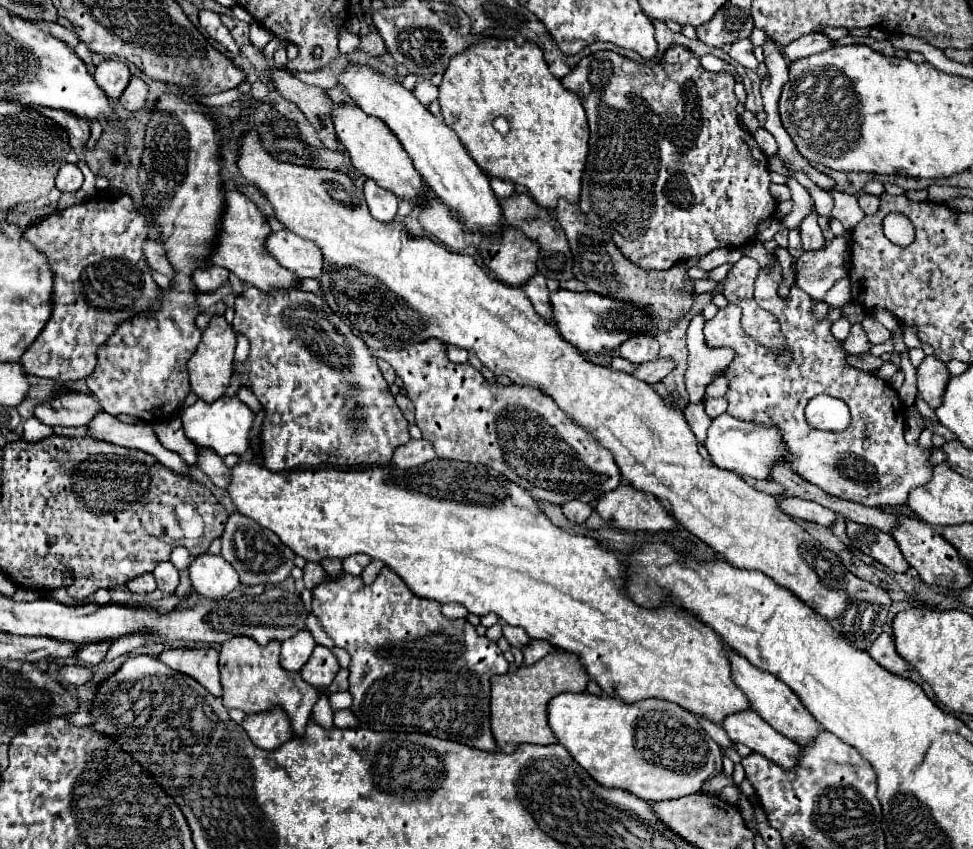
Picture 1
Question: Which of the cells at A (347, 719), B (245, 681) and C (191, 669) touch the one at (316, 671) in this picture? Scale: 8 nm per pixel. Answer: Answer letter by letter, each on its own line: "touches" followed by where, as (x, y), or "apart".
A: apart
B: touches (307, 682)
C: apart

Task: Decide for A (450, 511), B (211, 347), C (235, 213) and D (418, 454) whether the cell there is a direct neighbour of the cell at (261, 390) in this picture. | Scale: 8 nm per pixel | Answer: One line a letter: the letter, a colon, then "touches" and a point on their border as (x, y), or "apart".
A: touches (324, 465)
B: touches (230, 378)
C: touches (272, 290)
D: touches (397, 447)

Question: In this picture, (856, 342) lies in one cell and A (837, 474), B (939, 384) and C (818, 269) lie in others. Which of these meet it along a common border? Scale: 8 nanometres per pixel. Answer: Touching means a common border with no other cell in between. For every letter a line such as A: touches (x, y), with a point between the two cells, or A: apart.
A: touches (844, 350)
B: apart
C: apart

